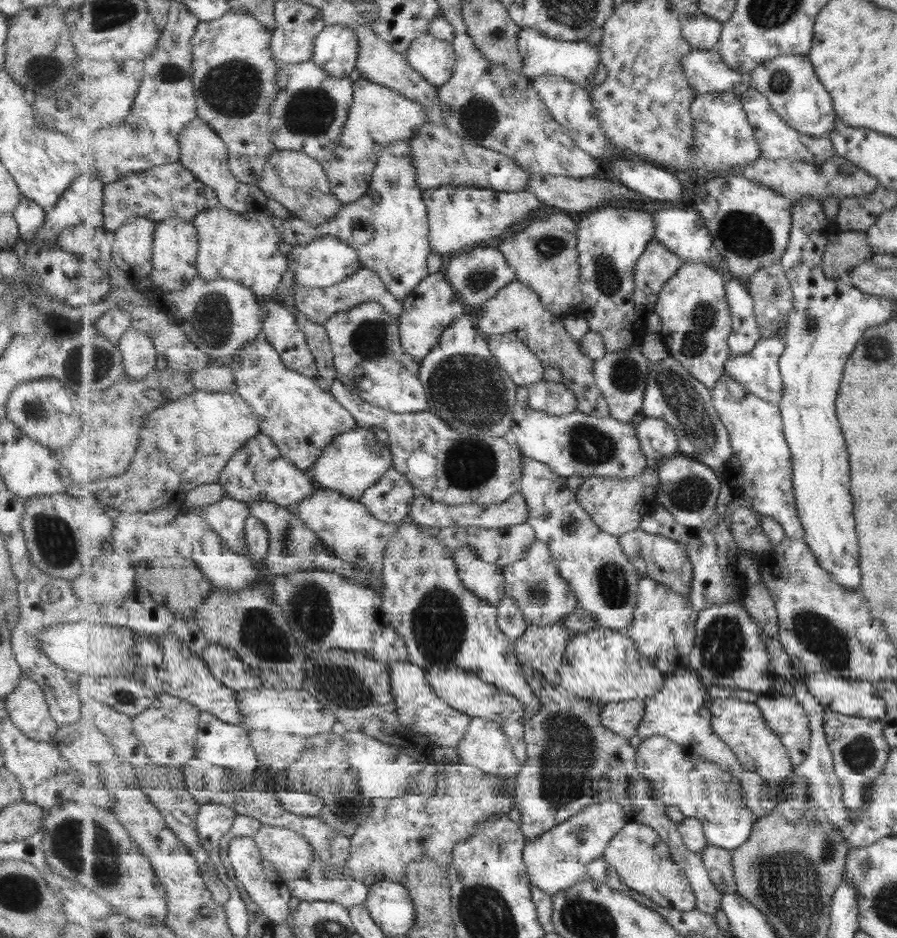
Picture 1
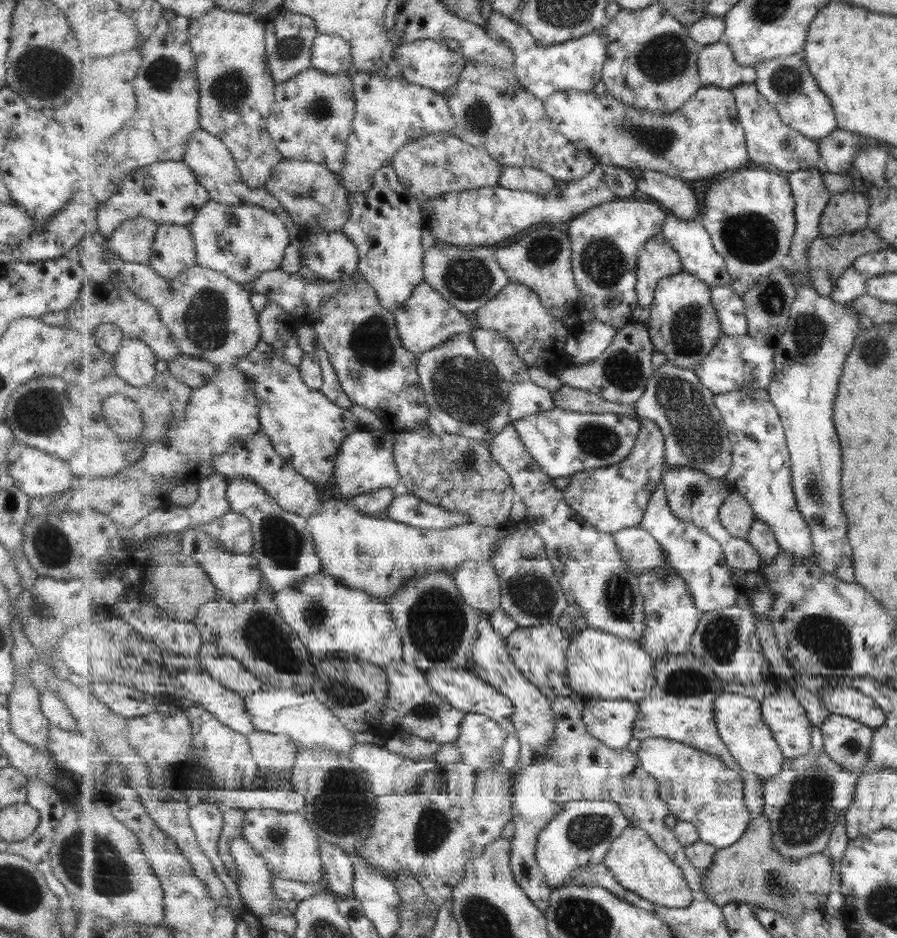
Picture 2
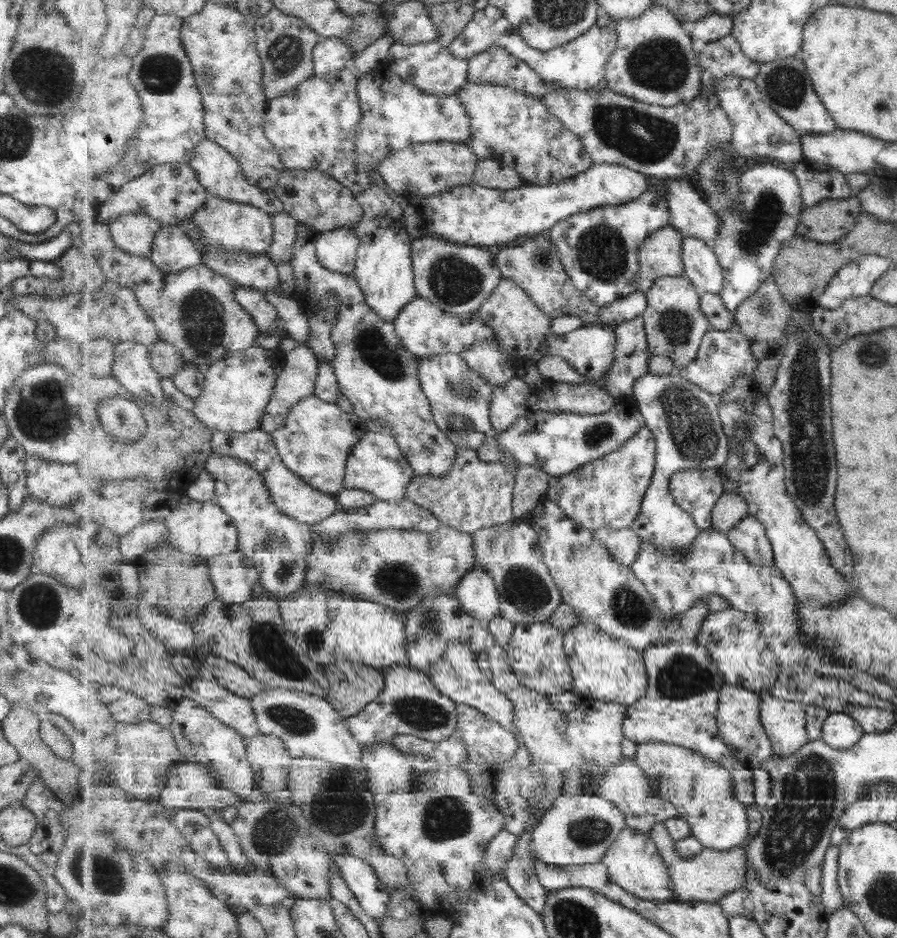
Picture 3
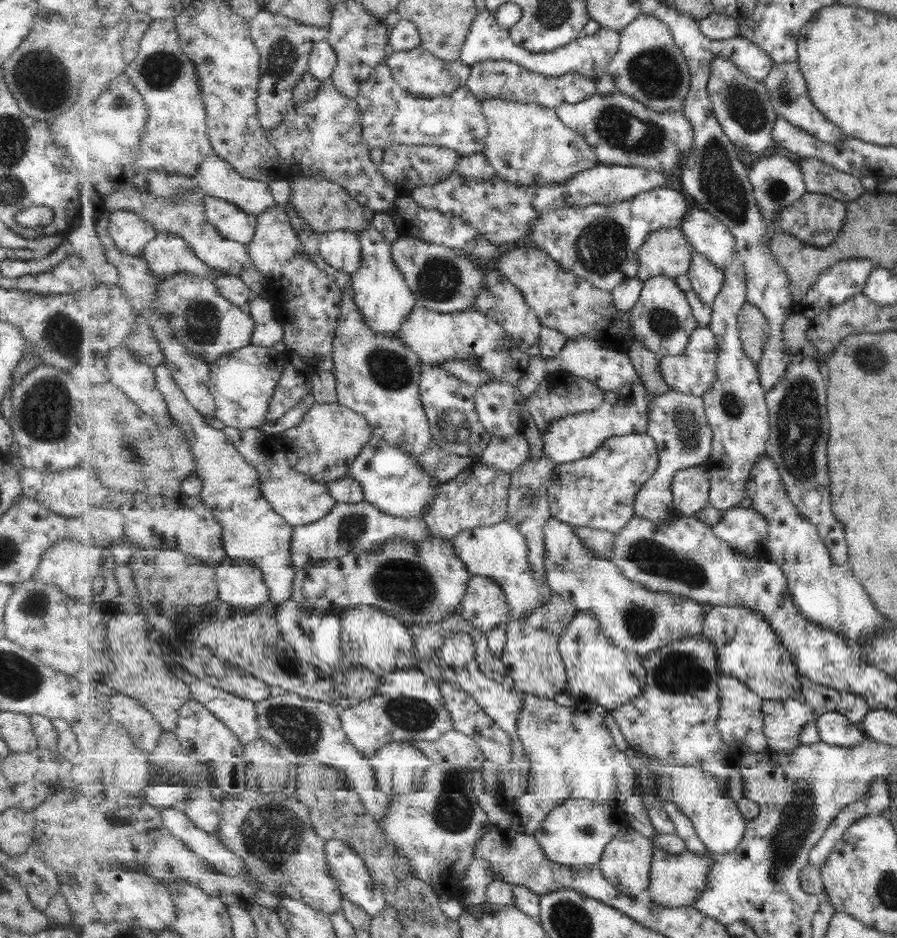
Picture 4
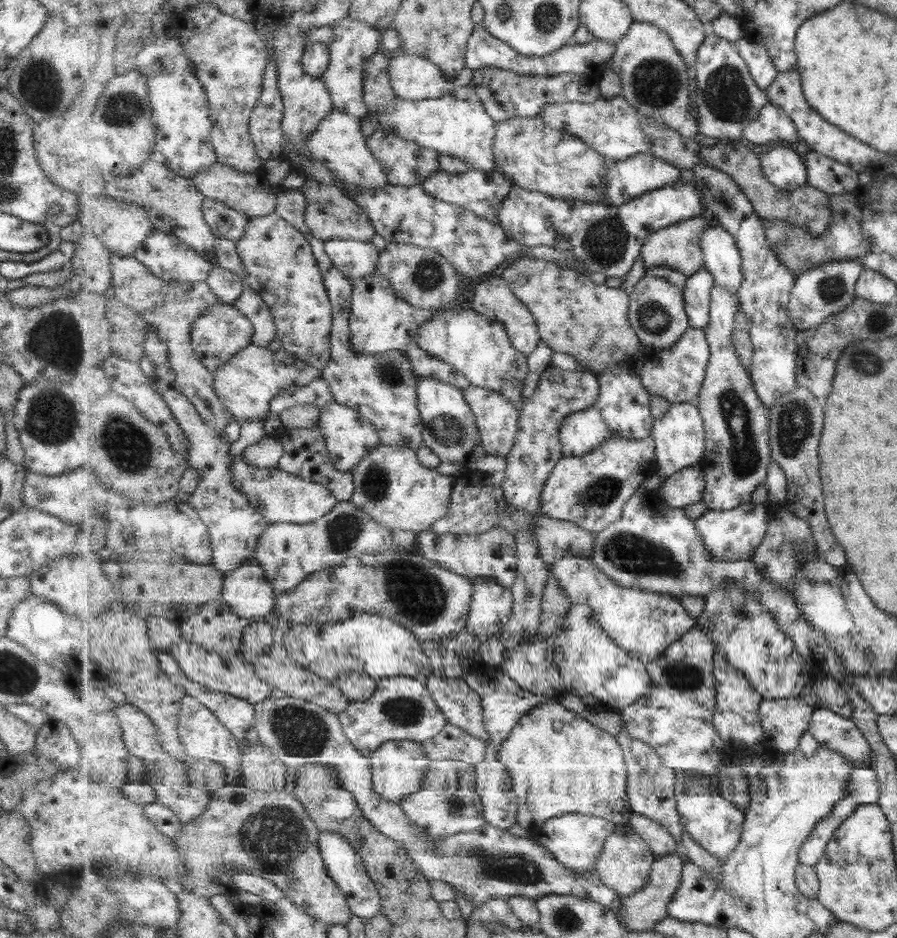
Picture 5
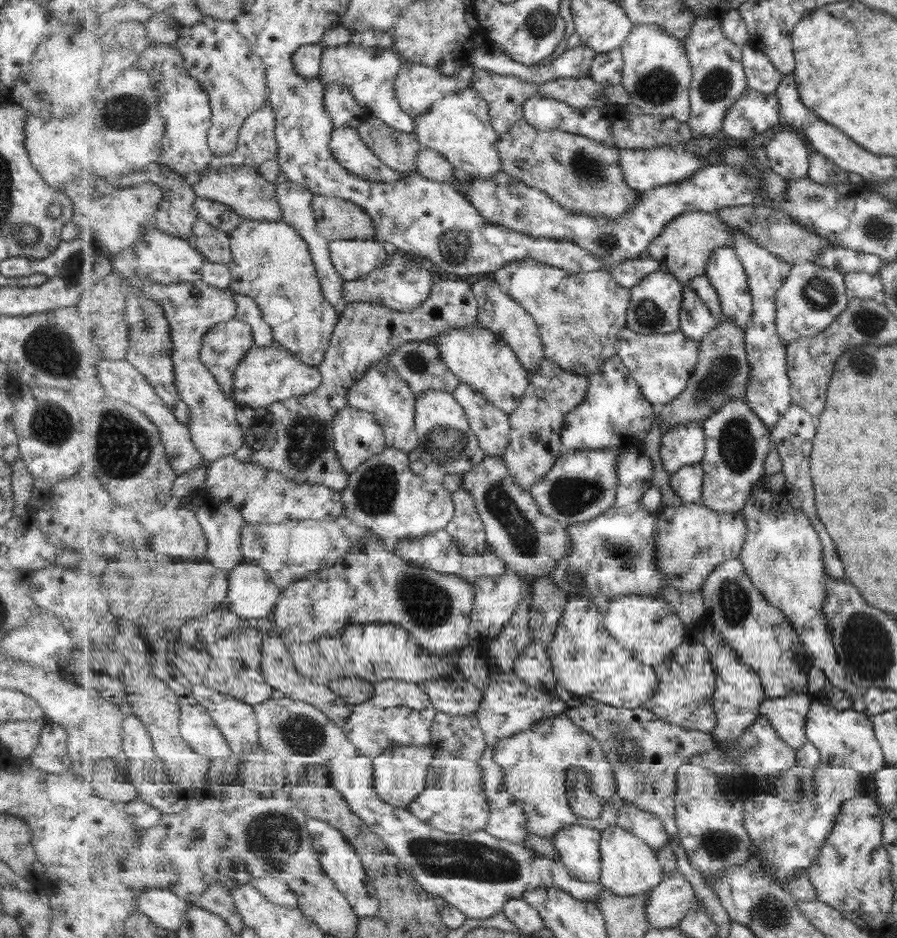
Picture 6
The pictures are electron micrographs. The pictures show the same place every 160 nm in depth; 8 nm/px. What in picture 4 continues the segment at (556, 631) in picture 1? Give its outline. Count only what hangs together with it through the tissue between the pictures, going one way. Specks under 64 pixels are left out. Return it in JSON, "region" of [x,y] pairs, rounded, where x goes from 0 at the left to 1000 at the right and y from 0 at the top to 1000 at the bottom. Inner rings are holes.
{"region":[[[588,659],[571,660],[563,668],[566,679],[559,703],[567,711],[575,733],[612,745],[632,738],[634,724],[624,696],[624,676],[611,674],[604,668],[596,670]]]}

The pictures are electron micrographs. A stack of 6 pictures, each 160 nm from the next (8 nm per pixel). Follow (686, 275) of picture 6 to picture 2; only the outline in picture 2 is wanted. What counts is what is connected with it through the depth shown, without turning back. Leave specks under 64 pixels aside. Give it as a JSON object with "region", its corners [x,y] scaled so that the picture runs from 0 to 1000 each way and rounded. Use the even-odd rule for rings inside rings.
{"region":[[[739,249],[728,252],[715,271],[710,289],[710,312],[712,325],[725,328],[730,320],[732,305],[738,296],[763,289],[758,272],[750,267]]]}

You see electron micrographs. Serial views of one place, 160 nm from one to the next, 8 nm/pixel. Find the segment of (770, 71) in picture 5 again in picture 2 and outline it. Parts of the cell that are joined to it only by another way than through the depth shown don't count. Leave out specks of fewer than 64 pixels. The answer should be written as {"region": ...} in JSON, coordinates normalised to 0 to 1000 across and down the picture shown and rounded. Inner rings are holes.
{"region":[[[808,43],[784,50],[778,70],[784,91],[817,96],[826,88],[842,88],[845,77],[841,70],[822,66],[821,58]]]}

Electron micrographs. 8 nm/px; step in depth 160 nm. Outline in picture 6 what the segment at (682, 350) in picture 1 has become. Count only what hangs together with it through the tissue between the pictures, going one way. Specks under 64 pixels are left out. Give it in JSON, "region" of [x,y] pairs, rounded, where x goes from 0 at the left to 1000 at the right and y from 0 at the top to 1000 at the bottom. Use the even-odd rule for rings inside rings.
{"region":[[[735,288],[719,294],[713,303],[703,307],[705,322],[700,330],[700,349],[712,356],[732,355],[746,356],[758,352],[758,335],[763,325],[763,304],[745,288]]]}

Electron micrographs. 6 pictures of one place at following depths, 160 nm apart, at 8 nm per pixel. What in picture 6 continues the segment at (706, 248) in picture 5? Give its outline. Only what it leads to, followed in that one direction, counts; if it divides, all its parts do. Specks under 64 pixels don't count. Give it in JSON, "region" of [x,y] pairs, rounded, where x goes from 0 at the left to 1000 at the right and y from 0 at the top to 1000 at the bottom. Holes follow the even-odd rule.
{"region":[[[804,264],[799,265],[793,276],[790,276],[788,294],[792,296],[795,306],[804,319],[804,328],[808,342],[817,342],[828,352],[833,352],[841,334],[841,323],[837,313],[837,306],[834,301],[834,292],[831,289],[829,281],[826,280],[819,265]]]}

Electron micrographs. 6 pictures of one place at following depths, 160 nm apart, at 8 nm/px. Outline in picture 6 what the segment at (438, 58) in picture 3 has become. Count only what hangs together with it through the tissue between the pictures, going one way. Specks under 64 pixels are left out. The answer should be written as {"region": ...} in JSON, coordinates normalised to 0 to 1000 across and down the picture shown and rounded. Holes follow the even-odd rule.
{"region":[[[450,64],[441,85],[441,99],[447,115],[454,122],[459,123],[462,127],[470,122],[476,122],[478,116],[482,115],[492,103],[497,103],[525,93],[530,81],[530,78],[527,77],[530,77],[527,70],[523,69],[514,77],[509,77],[508,80],[501,81],[495,77],[487,75],[487,71]]]}

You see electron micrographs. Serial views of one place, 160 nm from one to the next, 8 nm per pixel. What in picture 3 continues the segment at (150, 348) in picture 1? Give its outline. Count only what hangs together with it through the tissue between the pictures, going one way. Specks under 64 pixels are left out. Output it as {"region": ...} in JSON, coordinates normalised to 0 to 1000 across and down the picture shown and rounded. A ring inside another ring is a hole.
{"region":[[[148,364],[133,366],[128,372],[124,401],[162,429],[184,429],[181,401],[171,392],[167,370],[164,368]]]}

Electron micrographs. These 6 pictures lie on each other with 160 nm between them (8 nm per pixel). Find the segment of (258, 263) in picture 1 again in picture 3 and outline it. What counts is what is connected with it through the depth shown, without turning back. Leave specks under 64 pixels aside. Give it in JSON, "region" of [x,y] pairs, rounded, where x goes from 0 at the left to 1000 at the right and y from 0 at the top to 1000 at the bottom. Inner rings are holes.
{"region":[[[232,208],[229,217],[216,228],[215,237],[224,247],[222,258],[226,262],[246,262],[255,271],[282,271],[282,273],[298,273],[300,264],[304,262],[307,241],[304,230],[287,220],[269,215],[260,215],[255,212]]]}

